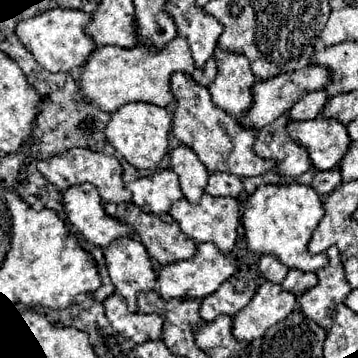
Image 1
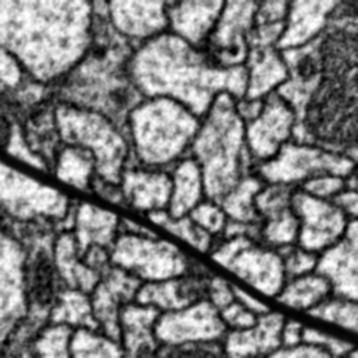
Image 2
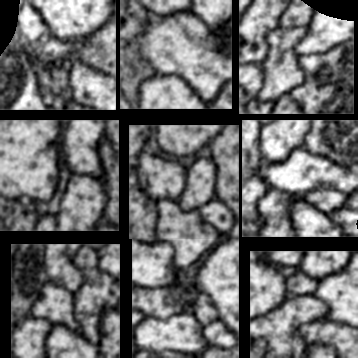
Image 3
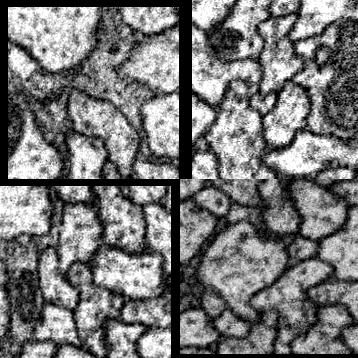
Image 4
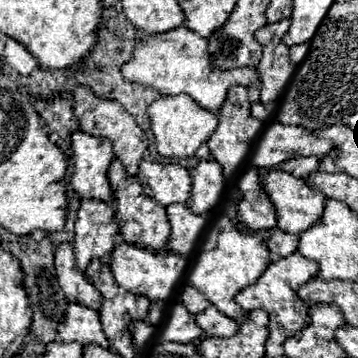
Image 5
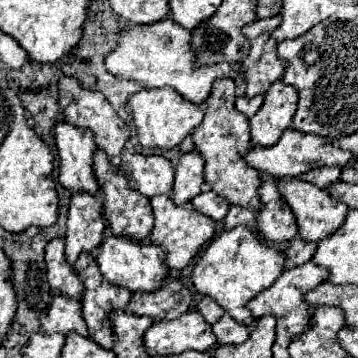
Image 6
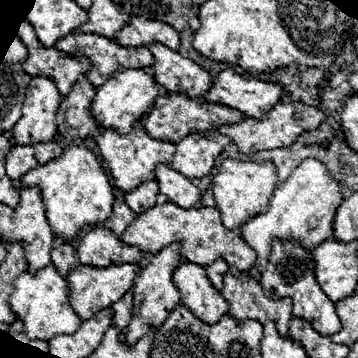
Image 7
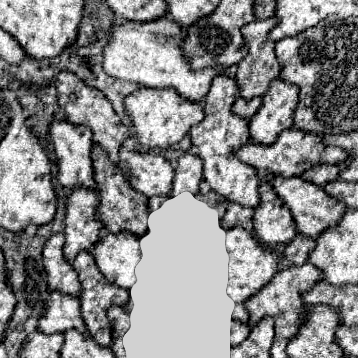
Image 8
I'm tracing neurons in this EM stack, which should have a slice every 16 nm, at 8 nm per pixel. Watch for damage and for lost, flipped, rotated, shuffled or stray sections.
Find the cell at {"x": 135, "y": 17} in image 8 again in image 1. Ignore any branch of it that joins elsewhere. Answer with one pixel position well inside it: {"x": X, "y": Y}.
{"x": 57, "y": 39}

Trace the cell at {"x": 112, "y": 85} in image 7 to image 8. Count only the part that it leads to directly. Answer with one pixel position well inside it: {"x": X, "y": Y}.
{"x": 126, "y": 261}

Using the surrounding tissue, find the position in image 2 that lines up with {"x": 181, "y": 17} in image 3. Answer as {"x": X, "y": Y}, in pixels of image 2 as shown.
{"x": 160, "y": 37}

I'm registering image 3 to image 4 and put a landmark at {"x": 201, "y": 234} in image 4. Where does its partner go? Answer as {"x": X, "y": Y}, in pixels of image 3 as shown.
{"x": 204, "y": 241}

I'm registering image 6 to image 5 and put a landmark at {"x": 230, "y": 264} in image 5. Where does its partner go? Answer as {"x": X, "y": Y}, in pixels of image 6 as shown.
{"x": 248, "y": 273}

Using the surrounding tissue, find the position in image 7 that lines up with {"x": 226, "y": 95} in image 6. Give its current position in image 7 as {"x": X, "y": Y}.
{"x": 236, "y": 257}

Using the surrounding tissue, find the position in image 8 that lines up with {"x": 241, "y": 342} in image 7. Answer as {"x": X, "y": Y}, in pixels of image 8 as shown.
{"x": 301, "y": 54}

